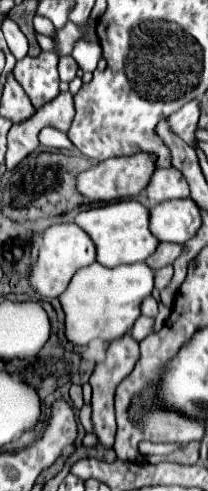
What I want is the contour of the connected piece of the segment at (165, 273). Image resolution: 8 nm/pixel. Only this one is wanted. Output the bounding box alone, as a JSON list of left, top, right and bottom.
[155,266,173,290]

